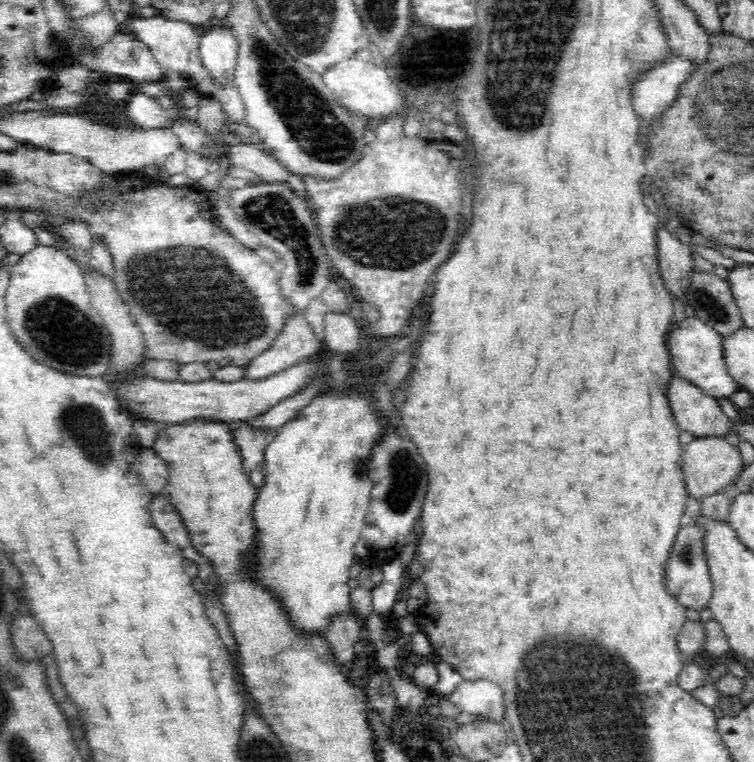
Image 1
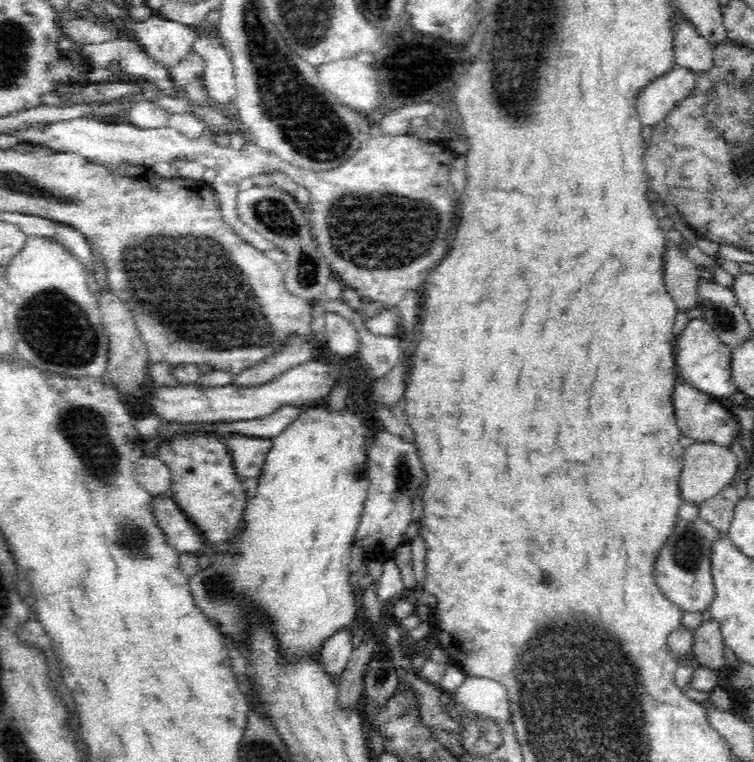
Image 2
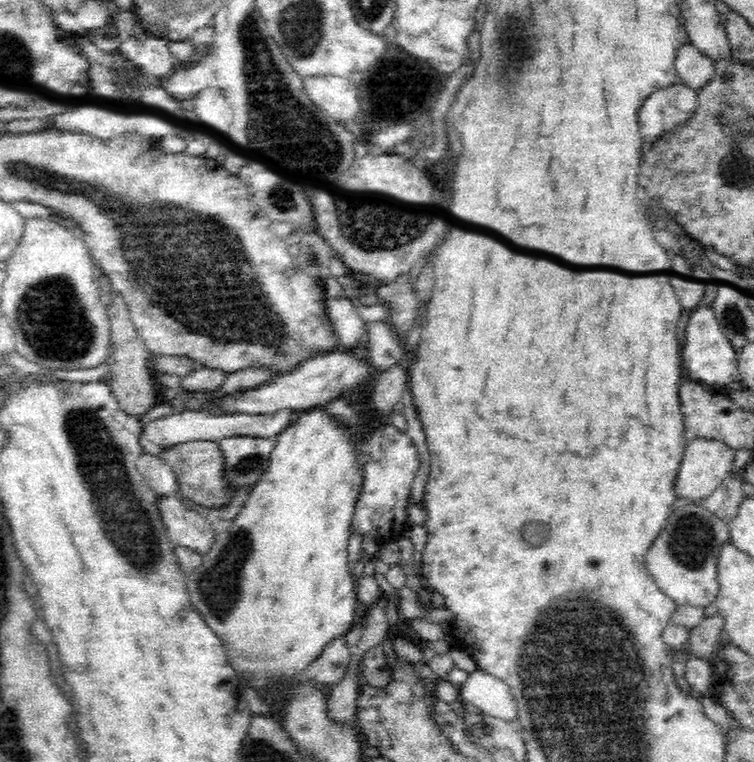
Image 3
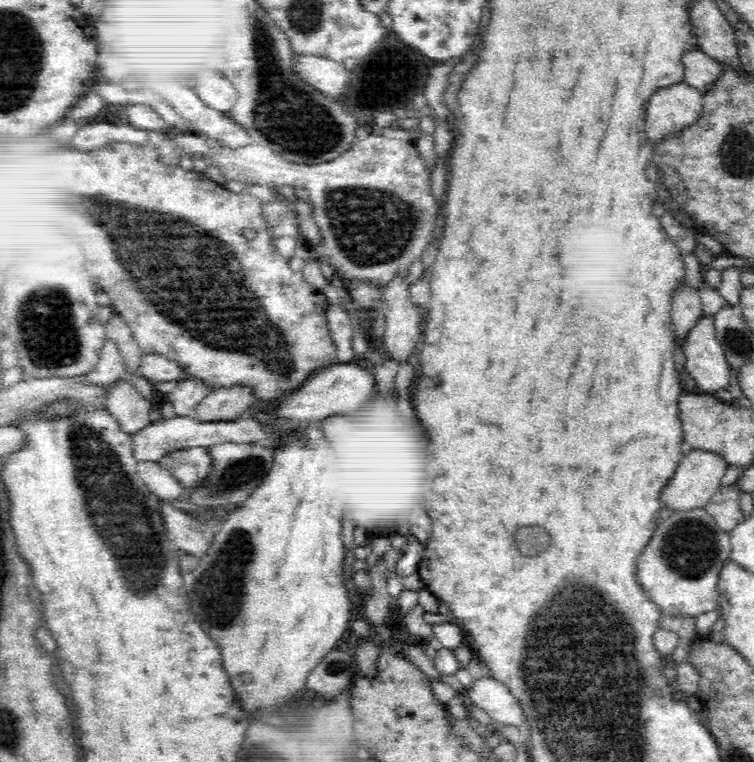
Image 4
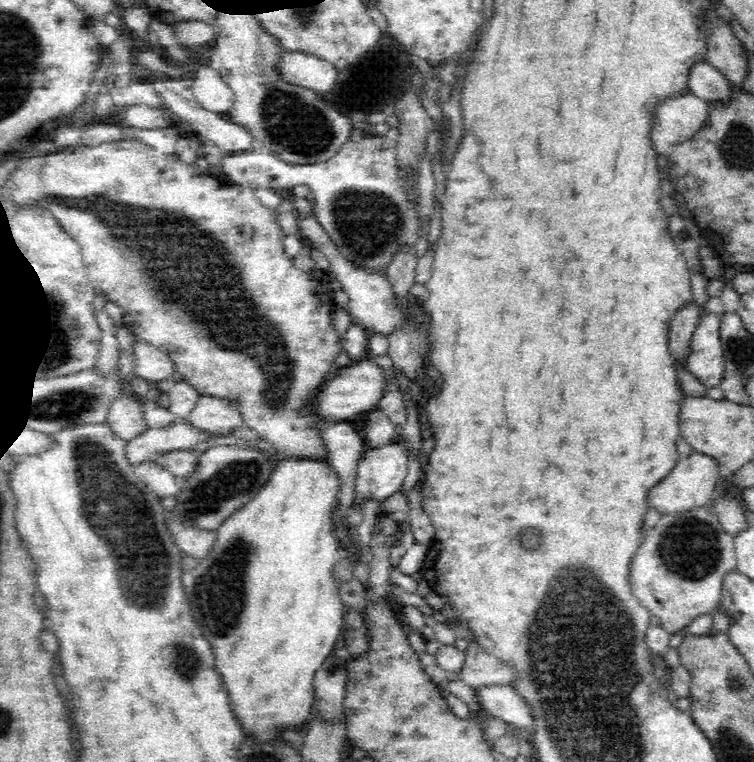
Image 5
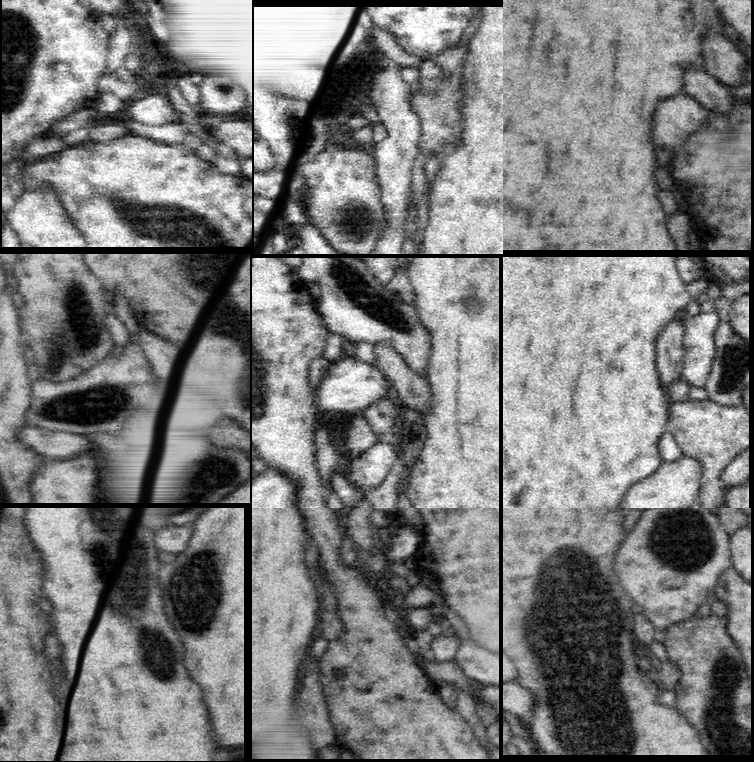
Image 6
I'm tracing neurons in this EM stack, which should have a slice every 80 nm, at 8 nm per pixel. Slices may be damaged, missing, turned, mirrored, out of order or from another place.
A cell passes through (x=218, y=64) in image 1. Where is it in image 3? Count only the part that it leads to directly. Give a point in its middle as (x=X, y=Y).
(x=212, y=110)

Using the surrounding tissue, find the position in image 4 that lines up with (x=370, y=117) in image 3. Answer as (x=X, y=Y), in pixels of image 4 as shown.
(x=375, y=100)

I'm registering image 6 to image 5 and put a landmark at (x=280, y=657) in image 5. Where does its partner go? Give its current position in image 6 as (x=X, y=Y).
(x=259, y=647)

